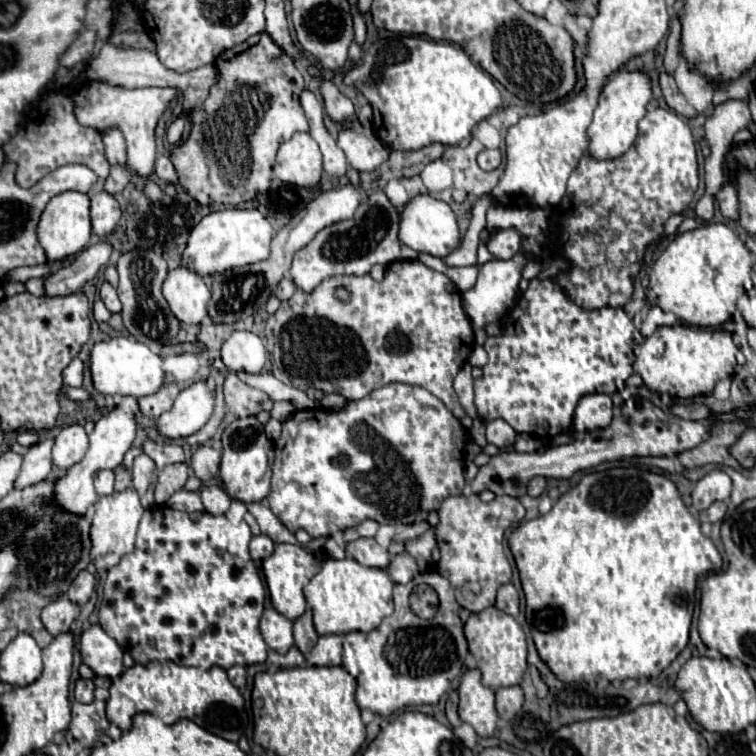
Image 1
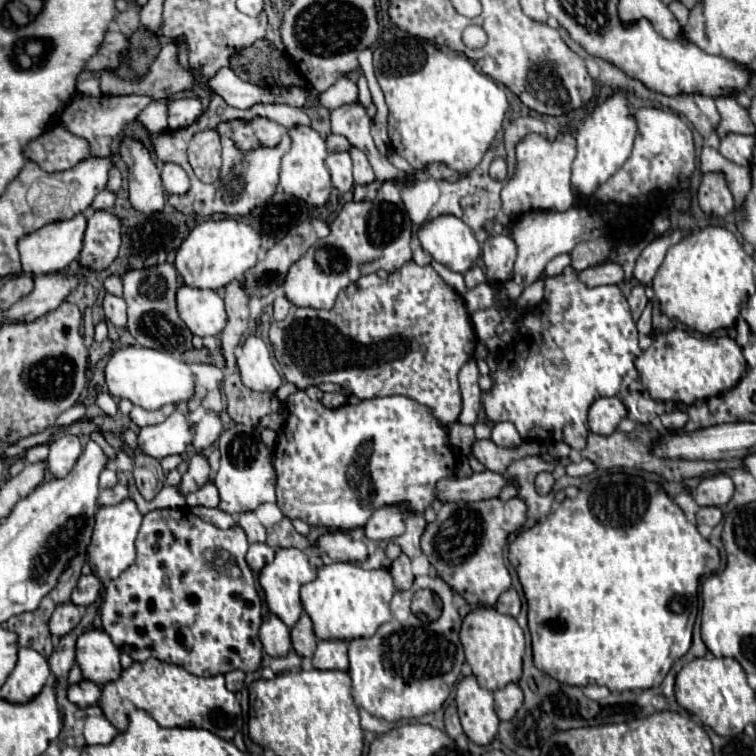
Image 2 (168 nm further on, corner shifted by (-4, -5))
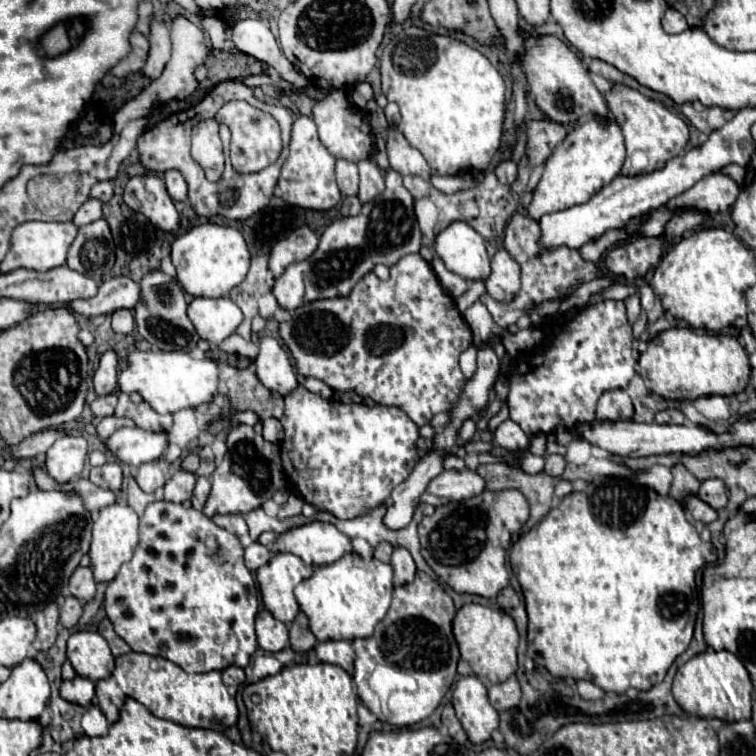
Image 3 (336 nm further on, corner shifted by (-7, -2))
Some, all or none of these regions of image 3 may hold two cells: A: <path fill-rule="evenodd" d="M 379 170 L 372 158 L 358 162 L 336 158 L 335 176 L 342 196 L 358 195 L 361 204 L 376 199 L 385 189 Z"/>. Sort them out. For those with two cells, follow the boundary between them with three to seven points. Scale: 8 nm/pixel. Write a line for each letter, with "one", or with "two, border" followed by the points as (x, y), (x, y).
A: two, border (356, 162), (359, 178), (358, 194)

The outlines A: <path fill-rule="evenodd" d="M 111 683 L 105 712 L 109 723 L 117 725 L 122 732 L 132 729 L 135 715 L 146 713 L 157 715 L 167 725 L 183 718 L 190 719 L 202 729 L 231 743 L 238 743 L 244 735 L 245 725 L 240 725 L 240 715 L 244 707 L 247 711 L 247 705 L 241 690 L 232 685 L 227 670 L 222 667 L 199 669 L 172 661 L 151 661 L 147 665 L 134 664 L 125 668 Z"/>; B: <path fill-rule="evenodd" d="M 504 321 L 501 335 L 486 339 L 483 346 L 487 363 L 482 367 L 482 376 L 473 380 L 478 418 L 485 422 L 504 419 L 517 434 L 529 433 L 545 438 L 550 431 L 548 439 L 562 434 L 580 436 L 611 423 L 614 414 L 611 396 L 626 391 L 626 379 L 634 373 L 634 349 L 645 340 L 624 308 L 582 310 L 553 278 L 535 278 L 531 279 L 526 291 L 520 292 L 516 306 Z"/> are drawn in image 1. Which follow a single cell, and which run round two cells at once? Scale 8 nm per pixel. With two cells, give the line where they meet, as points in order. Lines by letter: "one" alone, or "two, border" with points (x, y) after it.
A: one
B: two, border (610, 396), (604, 393), (584, 394), (574, 407), (570, 428), (572, 434)

